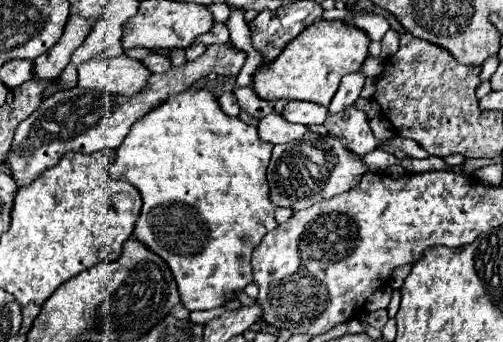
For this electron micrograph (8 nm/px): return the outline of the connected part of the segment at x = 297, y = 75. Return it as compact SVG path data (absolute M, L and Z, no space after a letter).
M320 19L316 25L304 29L272 65L260 67L252 79L252 87L262 99L300 99L328 107L340 79L346 73L362 69L362 63L368 57L368 45L370 37L362 29L346 21Z

